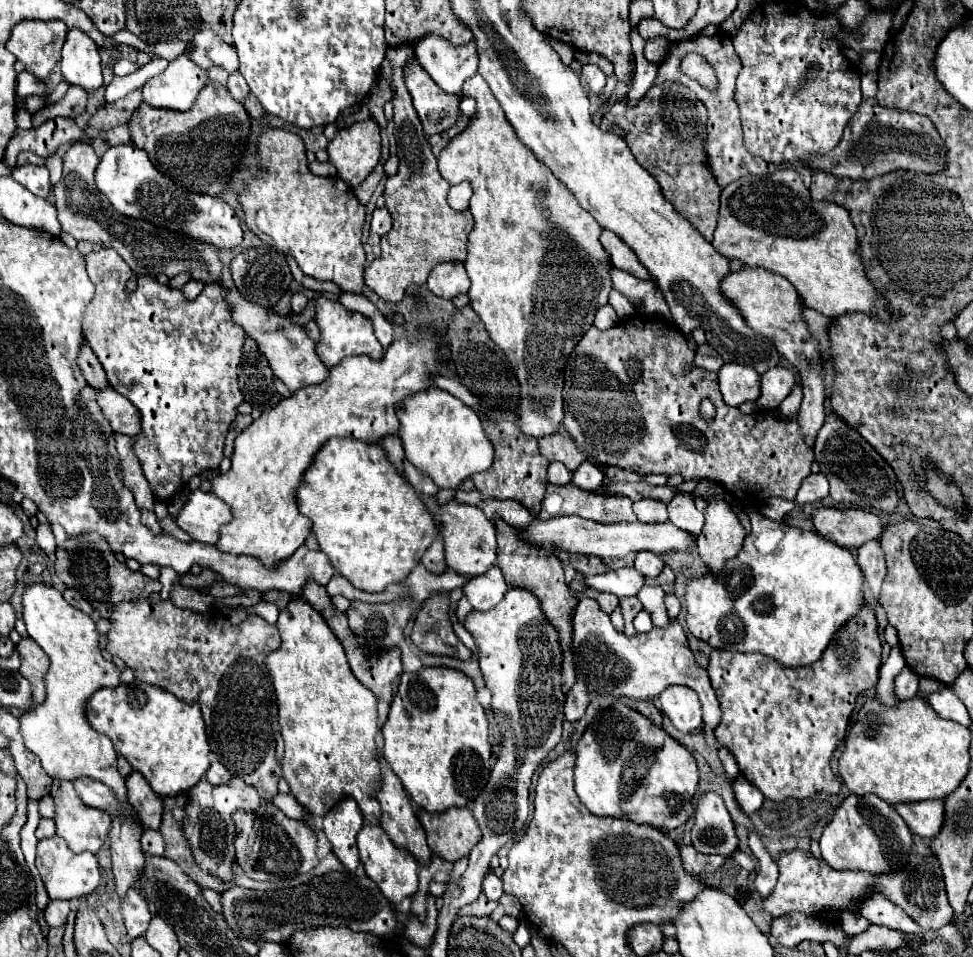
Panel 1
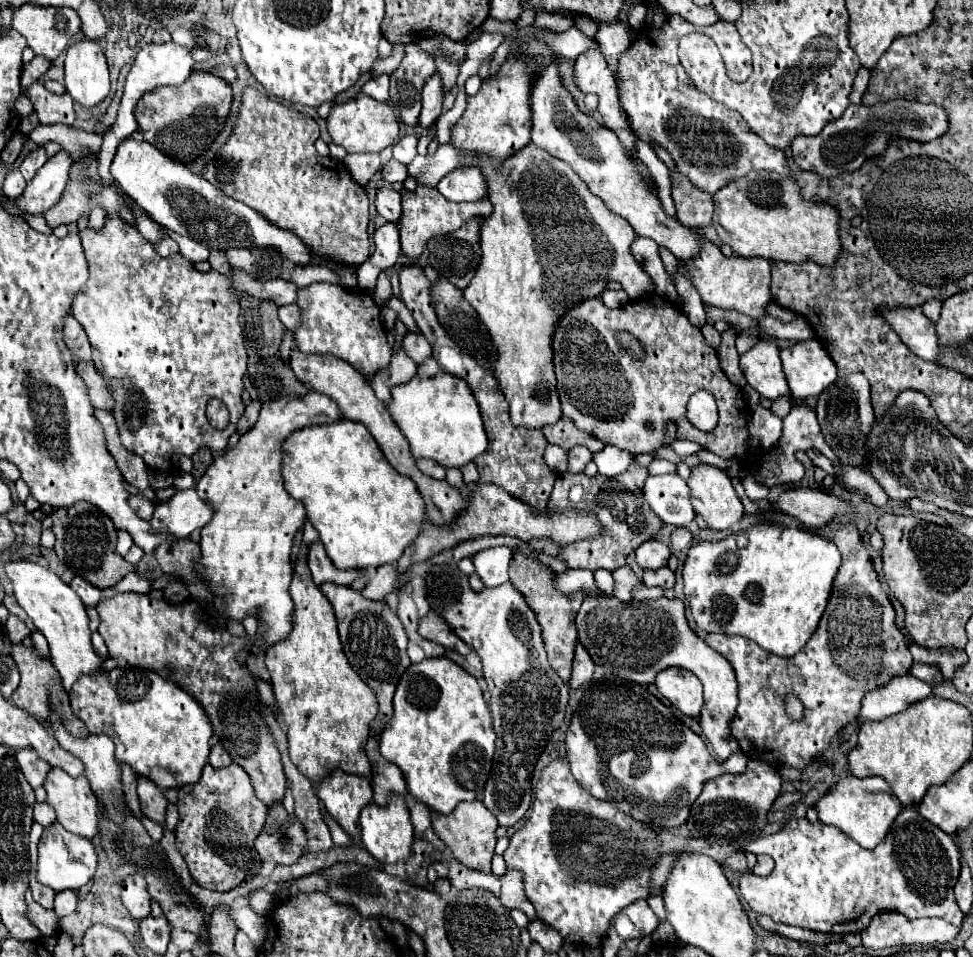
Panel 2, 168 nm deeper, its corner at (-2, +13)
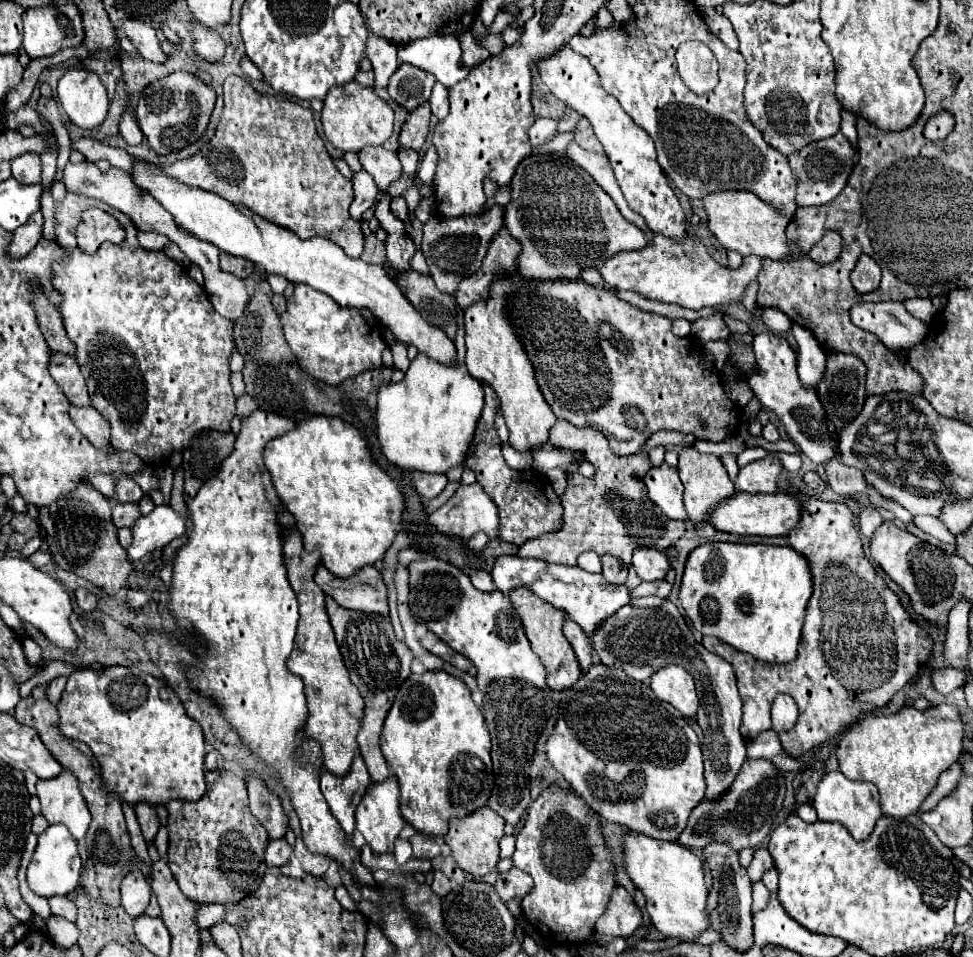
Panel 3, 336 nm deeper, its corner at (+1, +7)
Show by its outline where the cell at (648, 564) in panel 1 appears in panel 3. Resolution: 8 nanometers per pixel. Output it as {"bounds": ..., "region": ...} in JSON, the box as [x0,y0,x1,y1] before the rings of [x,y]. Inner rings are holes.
{"bounds":[631,548,671,582],"region":[[[637,548],[633,552],[631,564],[633,564],[635,572],[641,576],[641,580],[645,580],[645,582],[663,580],[671,568],[667,556],[655,548]]]}

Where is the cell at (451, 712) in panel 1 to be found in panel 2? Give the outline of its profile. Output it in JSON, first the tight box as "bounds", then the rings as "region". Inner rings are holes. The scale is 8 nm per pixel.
{"bounds":[380,656,494,814],"region":[[[444,656],[408,666],[394,694],[394,716],[380,734],[380,752],[400,766],[414,800],[450,814],[458,802],[478,798],[490,774],[494,742],[490,710],[472,674]]]}

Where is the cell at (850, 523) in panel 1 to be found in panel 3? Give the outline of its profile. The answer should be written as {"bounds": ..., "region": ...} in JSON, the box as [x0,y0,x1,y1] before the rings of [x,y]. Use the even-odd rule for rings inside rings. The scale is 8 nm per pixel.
{"bounds":[707,492,801,536],"region":[[[735,492],[711,516],[707,518],[721,532],[731,532],[737,536],[785,536],[799,520],[801,504],[793,494],[747,494]]]}

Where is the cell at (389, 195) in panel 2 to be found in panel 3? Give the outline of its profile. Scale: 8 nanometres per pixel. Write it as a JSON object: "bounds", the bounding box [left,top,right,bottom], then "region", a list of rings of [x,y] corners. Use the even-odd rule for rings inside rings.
{"bounds":[391,196,411,226],"region":[[[397,196],[397,198],[393,198],[393,200],[391,200],[391,212],[393,212],[399,220],[403,220],[407,226],[411,224],[409,208],[407,208],[407,202],[405,202],[405,198],[403,198],[403,196]]]}

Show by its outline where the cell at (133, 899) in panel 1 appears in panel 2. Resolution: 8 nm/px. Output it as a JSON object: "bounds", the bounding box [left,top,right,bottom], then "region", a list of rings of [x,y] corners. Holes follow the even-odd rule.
{"bounds":[122,876,150,920],"region":[[[134,876],[122,882],[122,904],[134,920],[142,920],[150,914],[150,894],[146,890],[146,880]]]}

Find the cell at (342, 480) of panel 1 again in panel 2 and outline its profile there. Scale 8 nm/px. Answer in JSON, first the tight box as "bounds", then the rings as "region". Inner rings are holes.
{"bounds":[282,420,428,570],"region":[[[352,420],[296,430],[284,444],[282,476],[286,490],[304,504],[308,520],[320,532],[328,558],[342,570],[398,562],[428,522],[414,482],[398,474],[366,426]]]}

